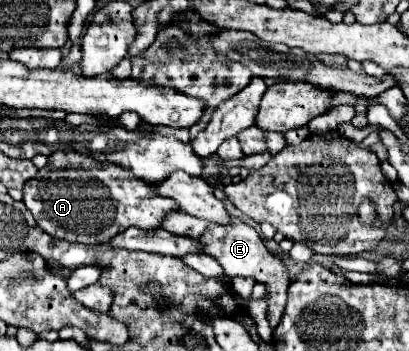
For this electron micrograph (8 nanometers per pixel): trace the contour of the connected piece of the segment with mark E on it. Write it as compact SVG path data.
M182 211L168 215L164 219L162 227L168 229L170 233L198 239L204 245L204 253L212 255L224 267L228 277L244 275L244 277L252 277L258 283L264 283L266 291L268 291L268 323L270 323L272 329L278 325L282 311L284 311L284 305L286 305L286 289L290 285L290 271L280 257L276 257L274 253L270 253L264 247L262 239L258 237L258 231L254 227L250 227L248 223L244 223L238 217L232 217L230 225L218 225L218 223L210 223L210 221L204 221L204 219L190 217Z

